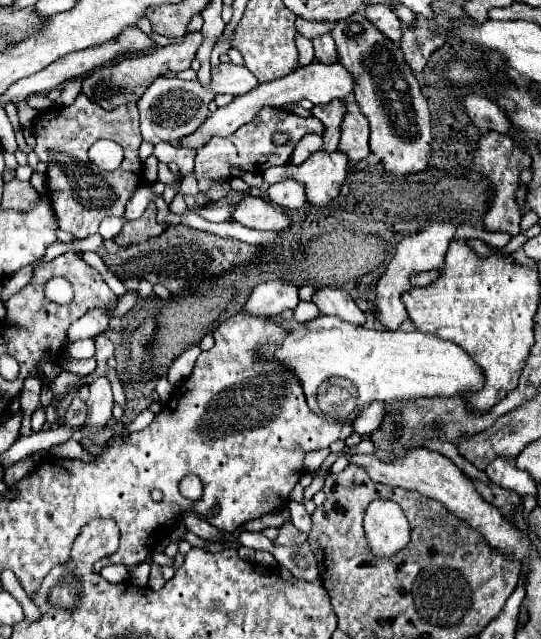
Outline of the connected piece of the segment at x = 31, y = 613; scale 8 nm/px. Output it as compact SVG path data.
M25 593L25 595L21 595L17 601L19 601L19 605L23 607L23 613L25 613L25 619L27 619L27 621L37 621L37 619L41 617L39 607L35 607L35 605L33 605L33 601L29 599L29 595L27 595L27 593Z

